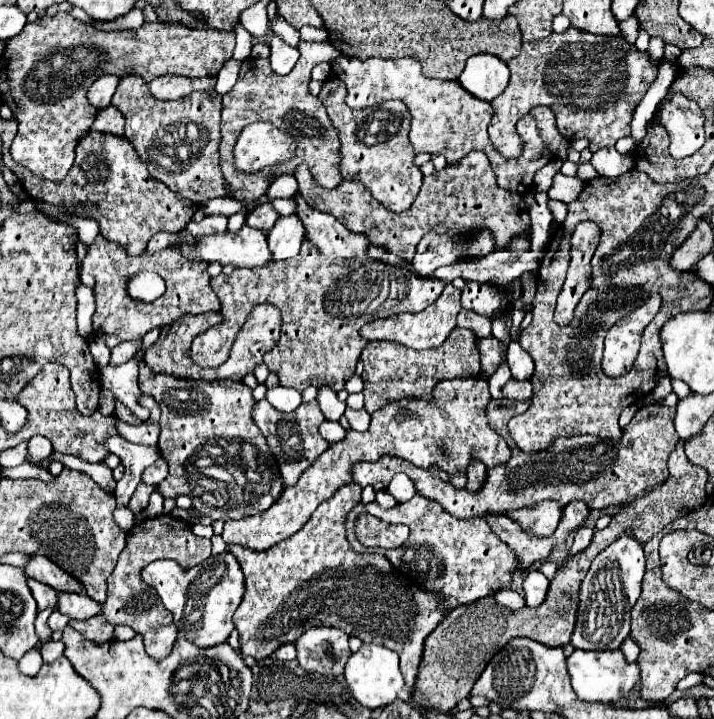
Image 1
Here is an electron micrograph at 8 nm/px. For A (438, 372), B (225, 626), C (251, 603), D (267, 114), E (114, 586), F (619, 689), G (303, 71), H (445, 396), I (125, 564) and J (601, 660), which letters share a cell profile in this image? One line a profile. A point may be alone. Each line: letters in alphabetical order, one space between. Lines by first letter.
A
B
C
D G
E I
F J
H

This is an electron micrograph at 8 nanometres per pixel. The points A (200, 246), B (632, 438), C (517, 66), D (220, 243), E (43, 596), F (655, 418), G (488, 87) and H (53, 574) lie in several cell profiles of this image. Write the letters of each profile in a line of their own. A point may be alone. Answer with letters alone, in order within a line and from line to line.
A D
B F
C
E
G
H

